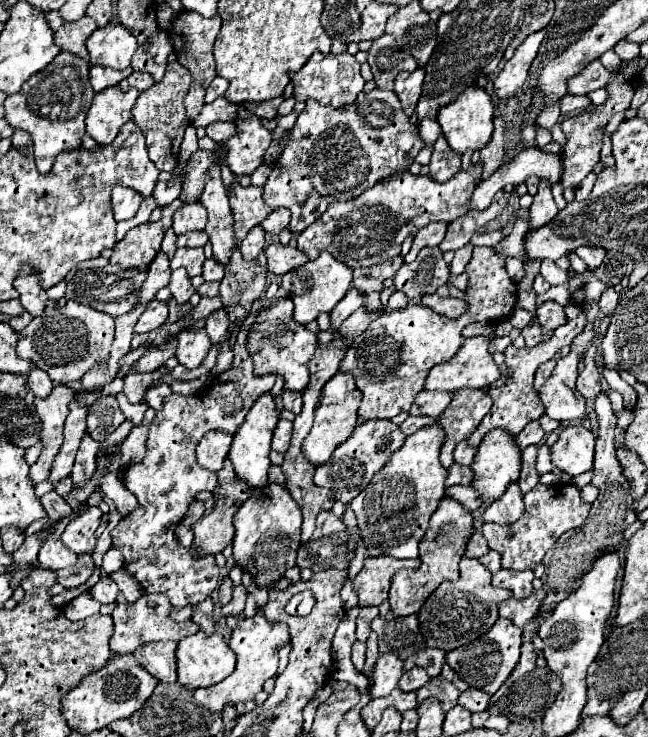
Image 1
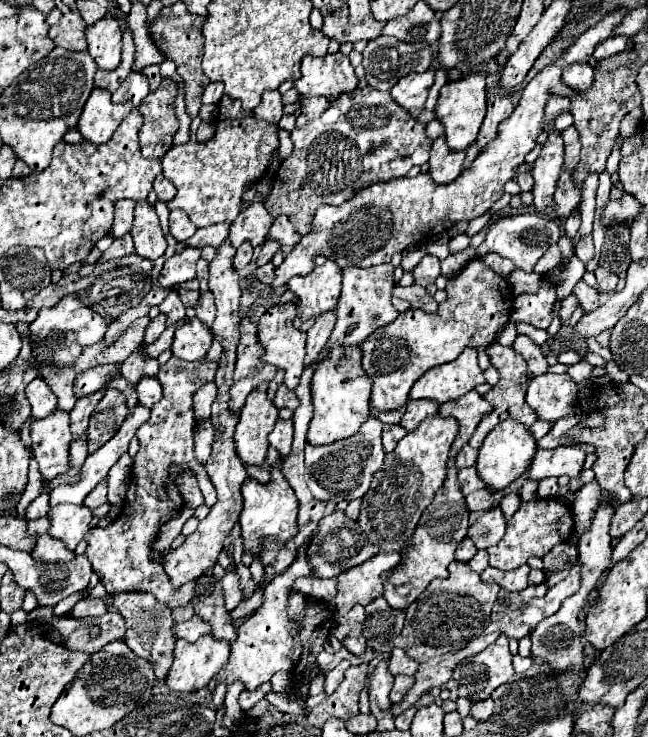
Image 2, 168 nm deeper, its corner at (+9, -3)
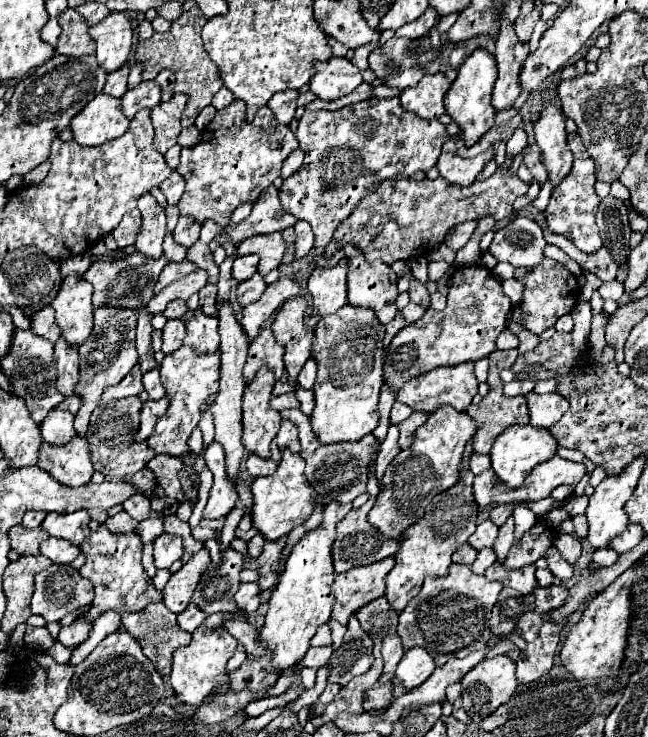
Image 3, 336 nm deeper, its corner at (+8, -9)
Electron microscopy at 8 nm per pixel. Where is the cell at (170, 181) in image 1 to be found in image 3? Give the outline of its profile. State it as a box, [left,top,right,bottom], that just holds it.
[161,171,185,205]

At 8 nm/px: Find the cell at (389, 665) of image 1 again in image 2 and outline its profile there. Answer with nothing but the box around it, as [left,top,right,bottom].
[390,649,418,675]

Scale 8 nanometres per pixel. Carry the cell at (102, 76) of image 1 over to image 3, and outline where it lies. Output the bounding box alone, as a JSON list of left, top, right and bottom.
[103,63,129,97]

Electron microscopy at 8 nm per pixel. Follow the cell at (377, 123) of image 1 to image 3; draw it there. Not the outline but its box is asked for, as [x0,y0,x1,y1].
[279,97,449,255]

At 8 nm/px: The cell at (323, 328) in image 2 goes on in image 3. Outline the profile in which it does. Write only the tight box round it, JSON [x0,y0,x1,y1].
[299,359,317,389]

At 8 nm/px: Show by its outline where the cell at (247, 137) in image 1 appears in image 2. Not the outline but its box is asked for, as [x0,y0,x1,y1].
[162,95,278,227]

